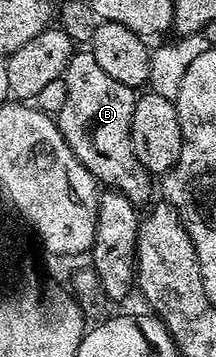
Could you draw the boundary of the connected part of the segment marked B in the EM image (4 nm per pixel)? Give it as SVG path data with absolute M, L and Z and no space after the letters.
M90 51L73 53L63 78L67 94L58 114L58 124L66 143L101 186L124 193L137 207L147 206L153 200L154 177L138 163L132 146L132 116L137 94L128 85L118 83L118 79L110 79Z

